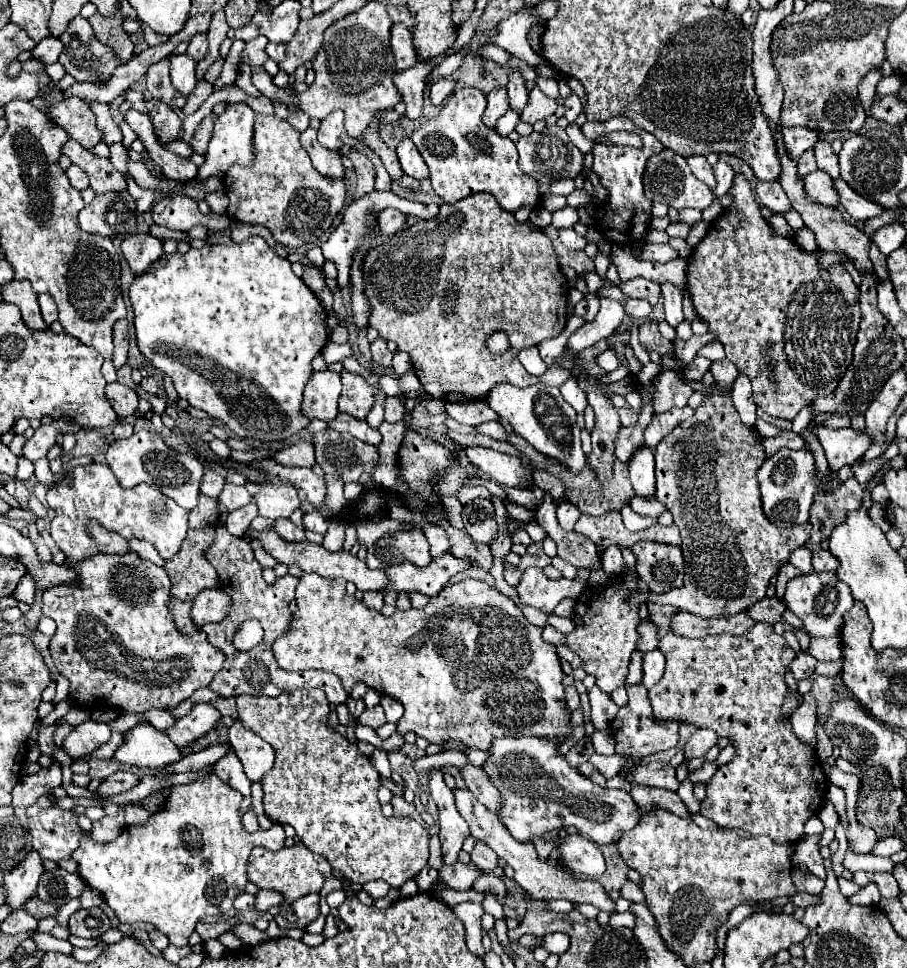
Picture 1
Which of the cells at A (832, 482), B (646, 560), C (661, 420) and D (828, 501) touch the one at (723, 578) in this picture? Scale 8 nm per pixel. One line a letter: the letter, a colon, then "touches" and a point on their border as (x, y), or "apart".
A: touches (762, 506)
B: touches (684, 570)
C: touches (674, 428)
D: touches (811, 530)

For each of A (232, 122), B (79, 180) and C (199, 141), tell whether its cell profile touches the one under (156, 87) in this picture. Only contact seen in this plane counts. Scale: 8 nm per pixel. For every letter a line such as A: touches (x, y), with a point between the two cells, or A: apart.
A: apart
B: apart
C: apart

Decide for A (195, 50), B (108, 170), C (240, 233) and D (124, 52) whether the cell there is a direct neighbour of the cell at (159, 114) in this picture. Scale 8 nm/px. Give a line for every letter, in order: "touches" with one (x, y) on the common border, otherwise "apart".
A: apart
B: apart
C: apart
D: apart

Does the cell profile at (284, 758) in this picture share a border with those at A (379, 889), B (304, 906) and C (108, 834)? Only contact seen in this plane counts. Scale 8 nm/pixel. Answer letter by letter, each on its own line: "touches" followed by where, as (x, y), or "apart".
A: touches (378, 879)
B: apart
C: apart

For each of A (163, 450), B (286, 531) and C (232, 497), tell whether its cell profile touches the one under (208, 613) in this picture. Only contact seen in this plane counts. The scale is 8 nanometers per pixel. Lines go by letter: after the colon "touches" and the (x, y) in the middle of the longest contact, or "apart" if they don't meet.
A: apart
B: apart
C: apart

